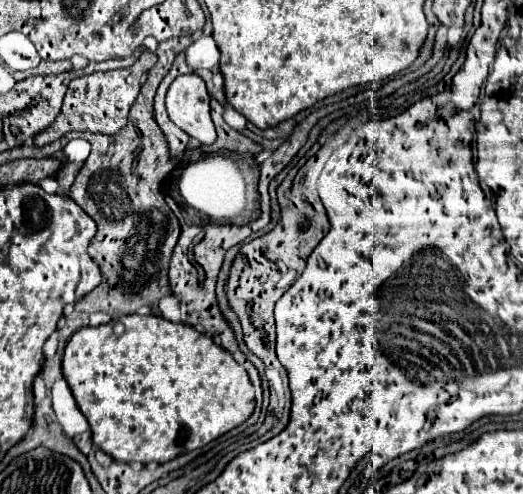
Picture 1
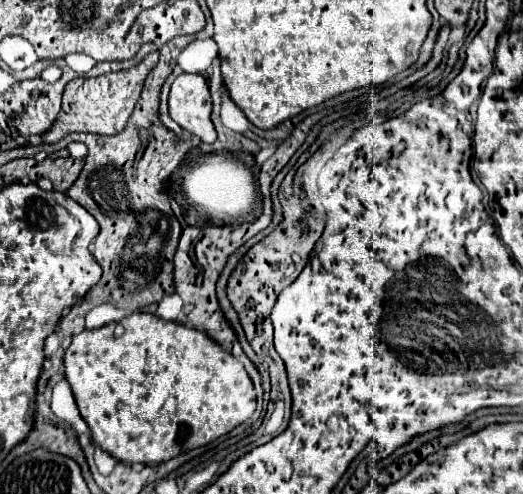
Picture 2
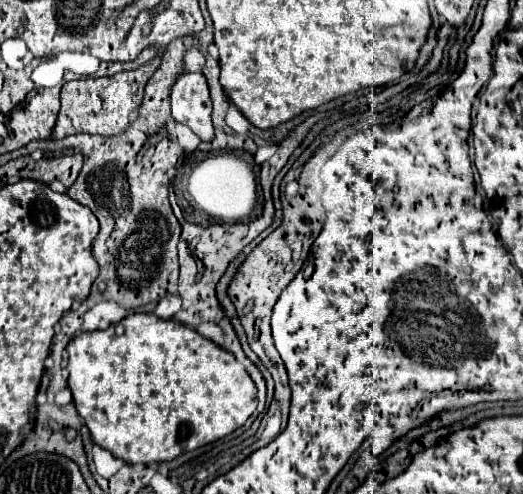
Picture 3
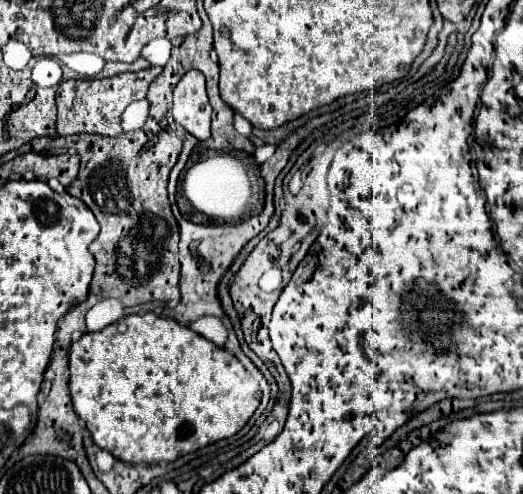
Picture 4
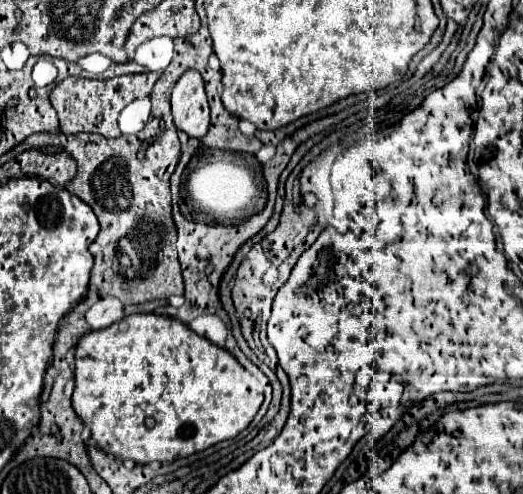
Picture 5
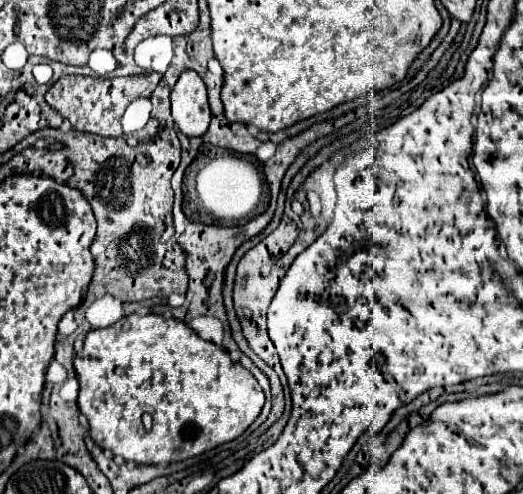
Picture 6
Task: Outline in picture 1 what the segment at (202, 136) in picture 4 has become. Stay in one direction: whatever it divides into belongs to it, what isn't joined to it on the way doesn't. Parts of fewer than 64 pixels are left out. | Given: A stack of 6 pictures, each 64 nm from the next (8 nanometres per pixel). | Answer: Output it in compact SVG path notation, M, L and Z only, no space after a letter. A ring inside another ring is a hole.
M198 74L178 76L166 94L166 108L170 120L188 136L202 144L216 140L216 130L210 120L210 94Z

